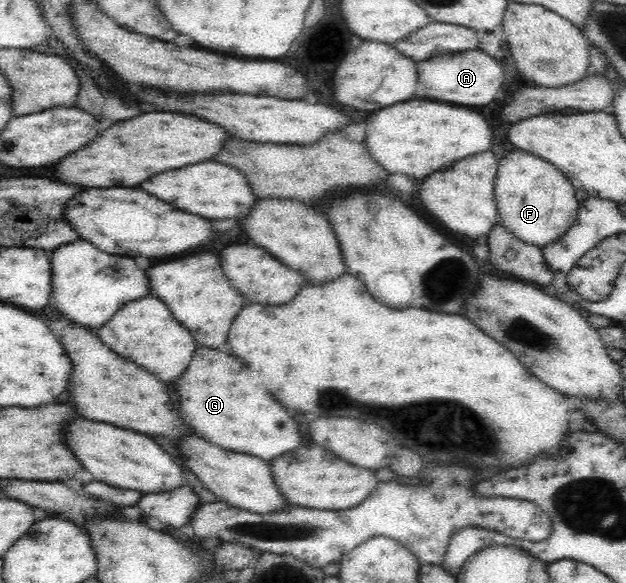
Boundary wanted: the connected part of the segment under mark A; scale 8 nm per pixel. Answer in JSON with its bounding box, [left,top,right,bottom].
[417,49,505,106]

